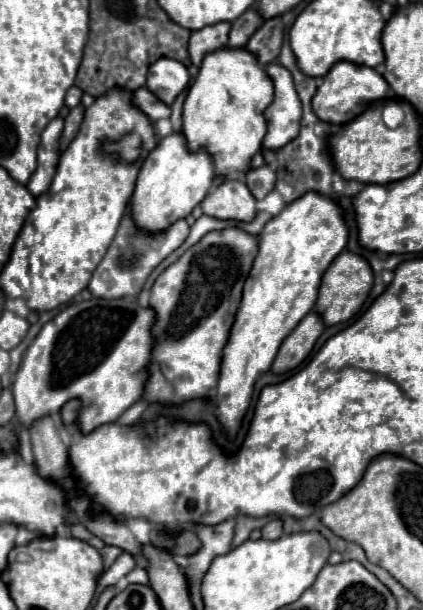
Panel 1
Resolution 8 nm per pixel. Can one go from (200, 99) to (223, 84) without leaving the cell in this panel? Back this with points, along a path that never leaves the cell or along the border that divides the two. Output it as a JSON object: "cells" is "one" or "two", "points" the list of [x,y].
{"cells":"one","points":[[213,94]]}

